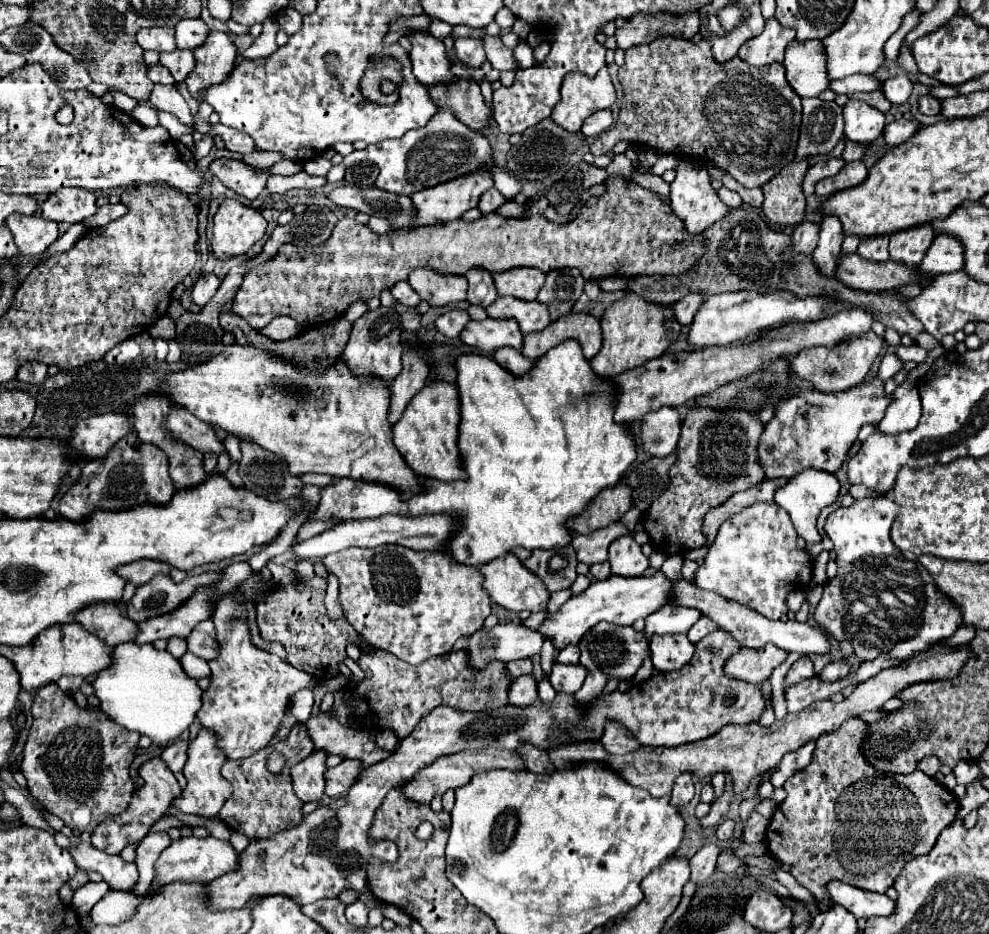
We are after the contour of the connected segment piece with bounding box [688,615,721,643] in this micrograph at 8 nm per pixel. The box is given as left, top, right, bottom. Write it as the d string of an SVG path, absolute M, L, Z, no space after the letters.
M702 615L692 627L690 627L690 631L688 631L688 637L690 637L690 641L694 641L694 643L698 643L702 637L706 637L708 633L712 633L714 629L721 628L719 625L714 625L714 621L710 621L706 615Z

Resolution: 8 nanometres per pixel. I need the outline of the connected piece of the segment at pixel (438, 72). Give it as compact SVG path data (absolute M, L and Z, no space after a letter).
M412 29L406 37L412 43L410 61L414 67L414 77L420 83L432 85L454 79L454 75L448 71L450 61L440 39L430 35L426 29Z

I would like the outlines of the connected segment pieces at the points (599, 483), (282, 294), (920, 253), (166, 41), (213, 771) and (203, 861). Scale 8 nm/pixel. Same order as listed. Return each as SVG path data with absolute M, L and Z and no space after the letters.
M566 339L550 349L550 353L536 359L526 375L514 375L500 367L492 357L478 353L462 353L456 359L456 371L460 399L458 451L466 479L448 483L426 477L424 489L404 501L398 489L384 483L340 477L334 479L332 485L320 489L320 503L308 513L306 521L348 521L382 517L388 513L404 517L442 513L452 517L452 533L442 551L456 563L470 567L480 567L514 547L534 551L568 545L574 537L568 529L568 521L582 515L604 489L616 487L638 457L636 435L630 431L628 423L614 421L620 389L610 379L592 371L576 339Z
M610 175L604 183L606 193L600 197L588 199L578 215L568 223L556 223L546 219L544 215L504 219L496 213L482 215L474 223L450 221L442 225L426 225L416 227L412 231L390 231L376 235L366 225L344 217L334 227L334 233L328 241L316 247L296 247L282 245L280 251L270 257L266 263L252 267L236 291L232 311L244 317L254 329L264 329L274 317L290 315L302 325L316 325L322 321L330 321L340 317L350 303L356 299L370 299L380 295L384 287L392 287L398 281L406 281L410 269L414 267L432 267L450 275L464 275L470 267L484 267L488 271L506 271L512 267L538 267L544 273L562 267L580 269L582 277L588 281L600 281L606 277L638 277L638 275L682 275L698 263L698 259L706 253L706 243L702 235L686 233L684 221L680 221L672 207L670 199L662 199L658 193L640 187L634 181L628 181L620 175Z
M930 223L900 229L898 233L890 235L890 259L904 265L918 265L932 241L934 229Z
M146 27L138 31L138 45L154 51L174 51L174 27Z
M202 727L200 733L196 735L194 741L190 741L188 745L188 763L184 767L184 777L188 779L186 789L182 791L180 797L176 797L172 803L182 811L182 813L194 813L194 815L216 815L224 801L230 797L232 793L232 785L230 781L226 781L220 775L220 767L226 761L226 753L218 747L218 737L214 731Z
M212 835L198 839L198 837L180 837L176 841L172 841L170 847L166 847L162 851L162 855L158 857L155 868L160 871L160 879L156 879L153 887L162 887L168 885L172 881L194 881L194 883L210 883L214 879L218 879L222 873L228 873L230 869L234 869L236 865L236 851L232 849L230 841L220 841Z

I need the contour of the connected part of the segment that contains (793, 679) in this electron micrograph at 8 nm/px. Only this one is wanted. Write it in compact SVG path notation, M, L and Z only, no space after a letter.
M802 655L792 667L790 667L790 673L786 677L786 687L788 685L796 685L800 681L806 681L806 679L812 679L814 677L814 667L812 667L812 661L808 655Z

